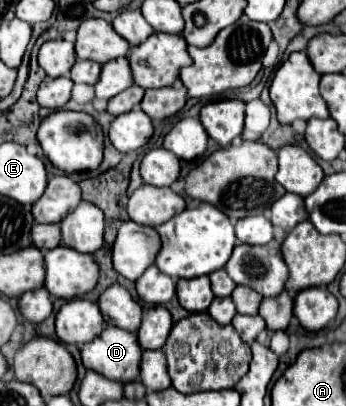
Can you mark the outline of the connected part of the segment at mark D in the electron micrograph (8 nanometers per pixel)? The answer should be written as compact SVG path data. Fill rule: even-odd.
M107 326L99 336L81 348L81 360L85 368L125 384L139 378L141 348L133 332Z

